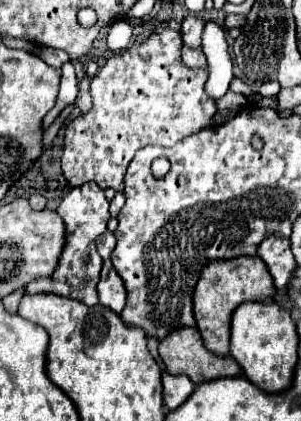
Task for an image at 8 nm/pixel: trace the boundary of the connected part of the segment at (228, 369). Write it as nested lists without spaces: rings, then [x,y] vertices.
[[[179,327],[173,333],[169,333],[161,343],[159,343],[159,355],[165,363],[165,369],[171,375],[187,375],[195,385],[211,381],[211,379],[219,379],[219,377],[237,377],[241,375],[241,367],[237,365],[237,361],[233,357],[219,357],[215,353],[211,353],[209,349],[205,349],[201,335],[195,327]]]

